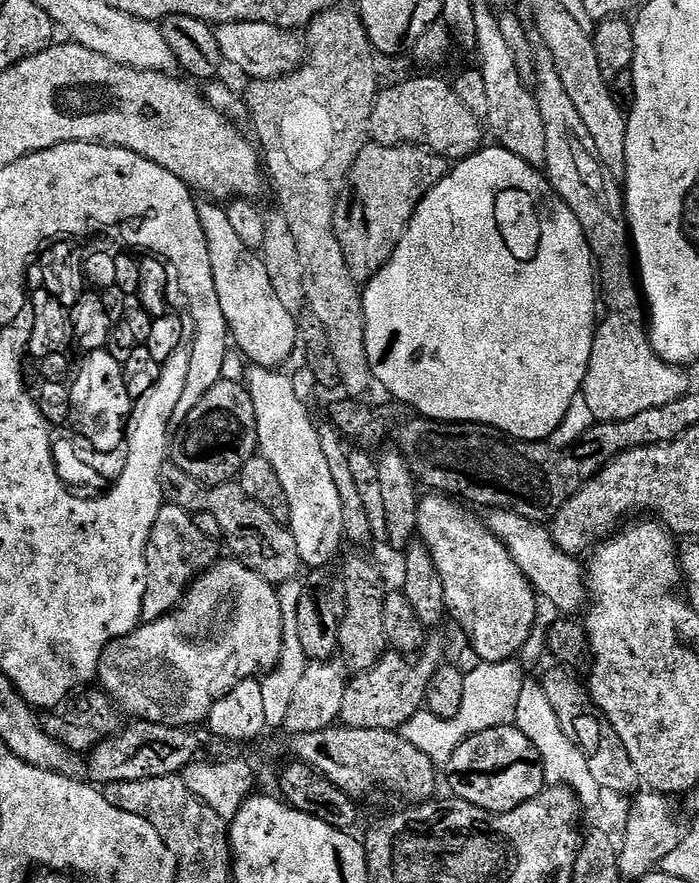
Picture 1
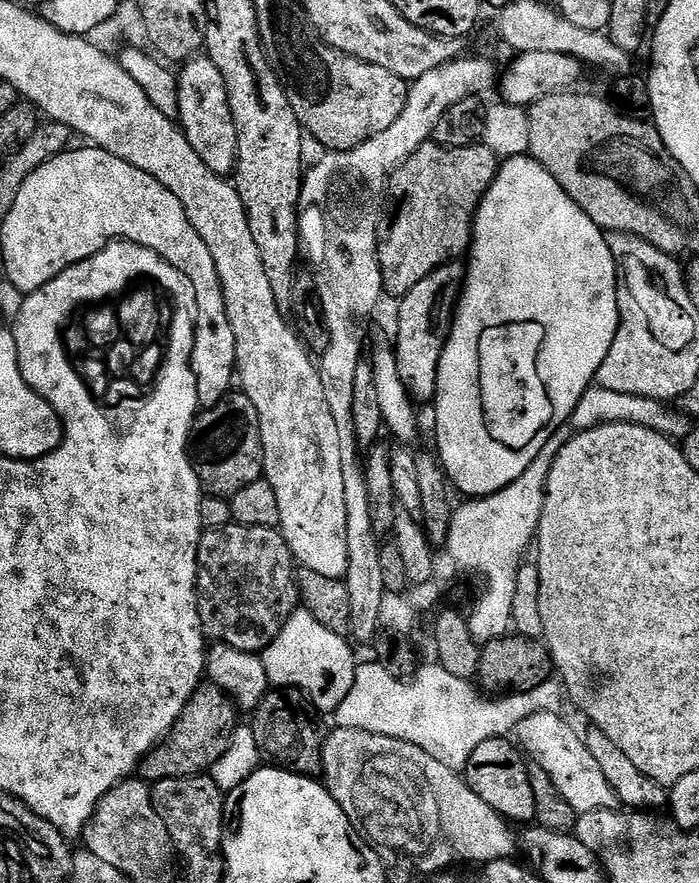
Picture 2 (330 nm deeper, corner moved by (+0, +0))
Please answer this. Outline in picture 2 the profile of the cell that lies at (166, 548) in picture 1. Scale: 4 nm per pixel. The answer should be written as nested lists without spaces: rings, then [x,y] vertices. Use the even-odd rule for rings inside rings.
[[[233,522],[224,528],[205,531],[200,539],[198,570],[200,617],[204,623],[204,631],[213,641],[229,644],[238,650],[263,653],[264,649],[278,638],[284,623],[291,618],[292,612],[300,604],[298,565],[279,527],[251,528]]]

